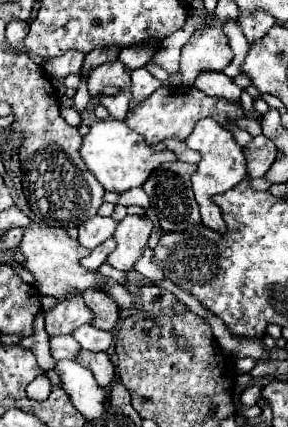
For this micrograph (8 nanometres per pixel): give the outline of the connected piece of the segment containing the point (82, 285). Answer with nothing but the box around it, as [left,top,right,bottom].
[21,223,99,297]

